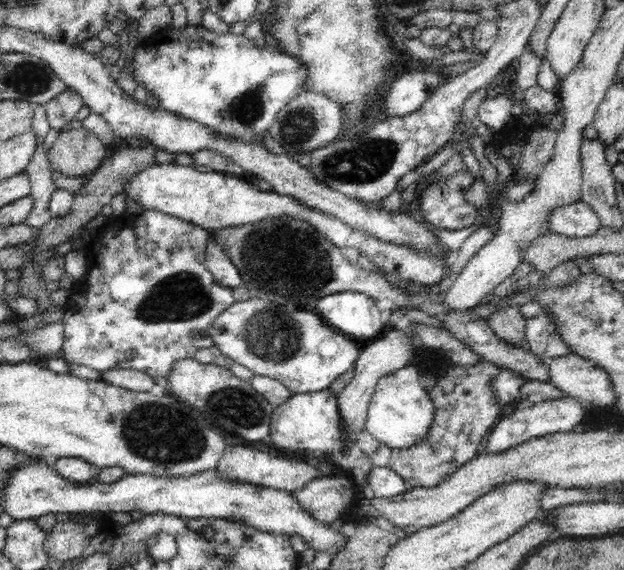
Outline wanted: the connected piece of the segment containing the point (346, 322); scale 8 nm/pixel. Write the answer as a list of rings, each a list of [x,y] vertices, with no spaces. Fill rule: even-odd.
[[[353,291],[322,297],[317,312],[329,326],[357,339],[375,337],[383,331],[383,327],[389,327],[385,305]]]

